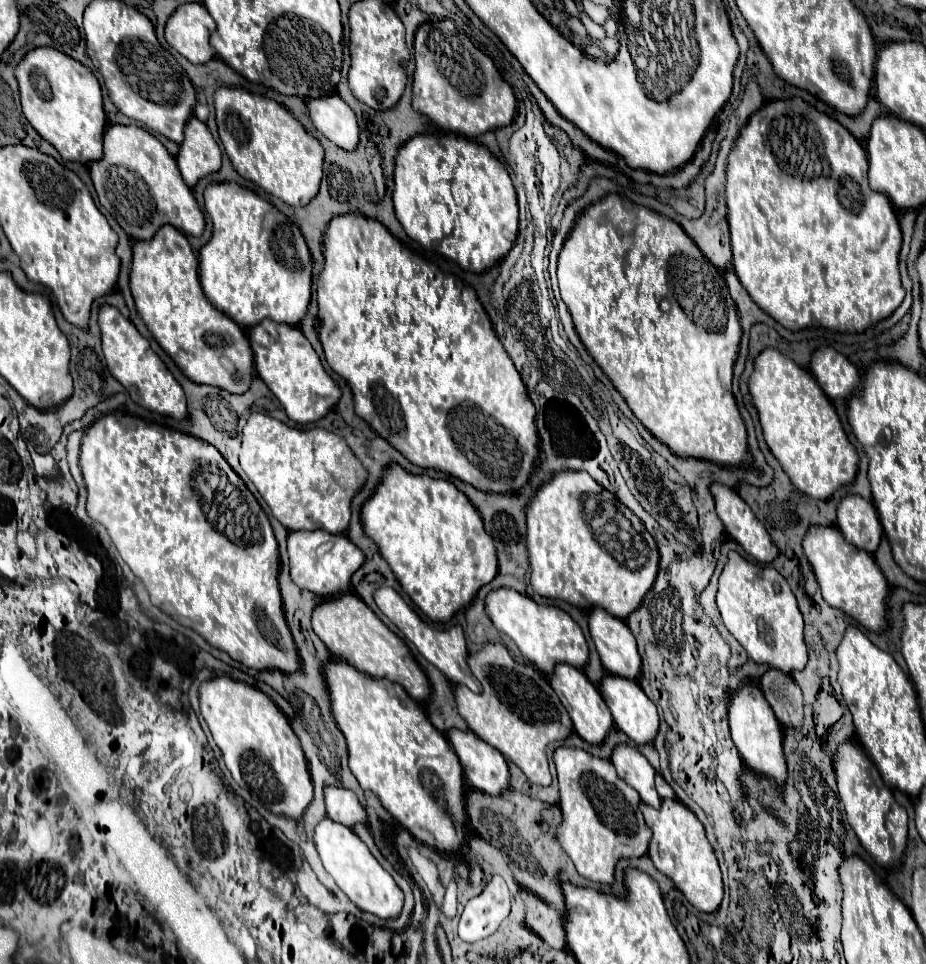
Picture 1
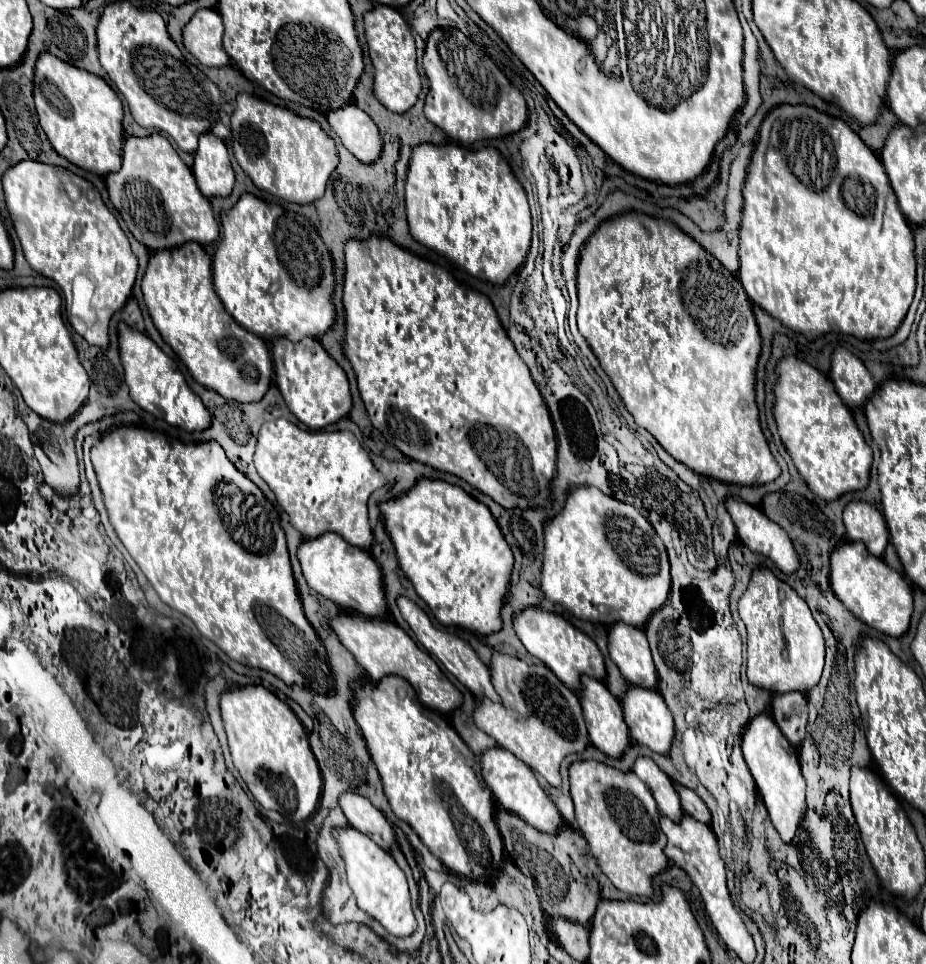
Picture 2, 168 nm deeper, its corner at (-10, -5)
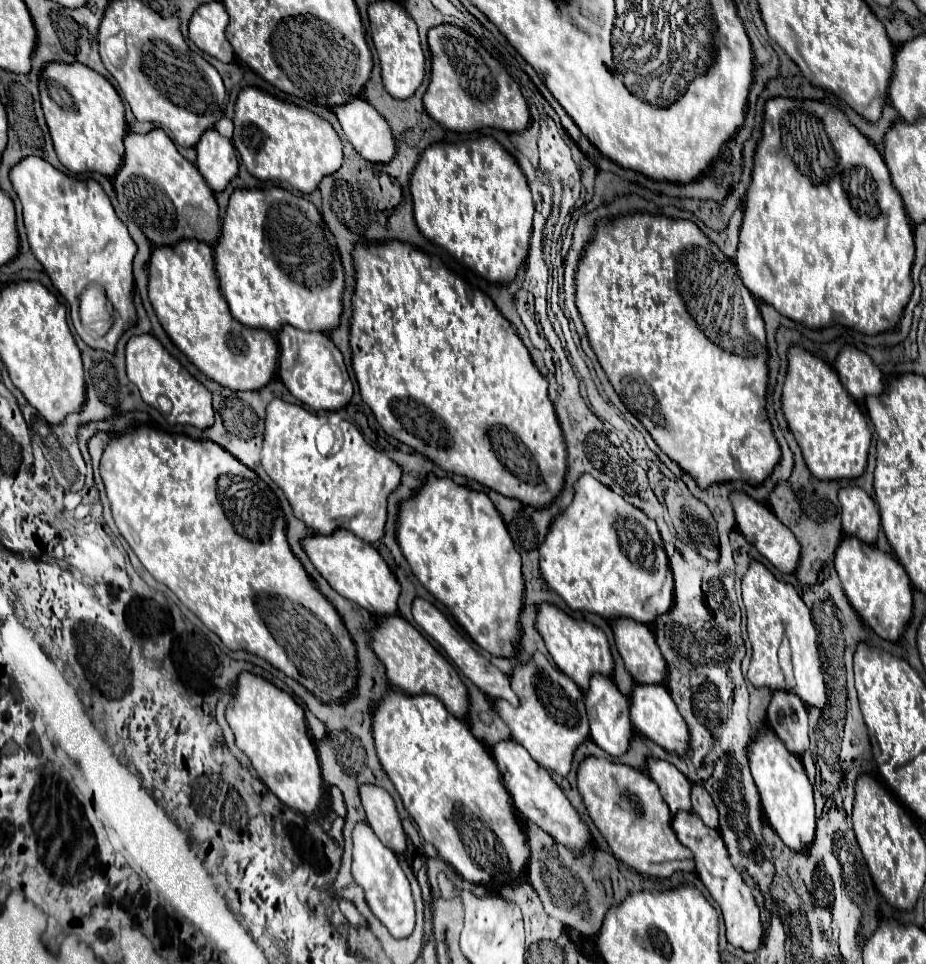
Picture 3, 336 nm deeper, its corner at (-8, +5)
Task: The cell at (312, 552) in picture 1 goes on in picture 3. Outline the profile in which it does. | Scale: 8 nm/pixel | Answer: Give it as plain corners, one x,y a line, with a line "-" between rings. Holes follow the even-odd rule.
336,529
330,535
310,535
300,541
302,549
306,551
312,565
318,569
318,573
328,581
328,585
346,597
348,601
360,605
362,609
370,611
372,615
392,615
396,613
396,601
400,595
400,585
392,571
388,569
386,561
380,557
380,553
364,543
362,539
356,539
356,535

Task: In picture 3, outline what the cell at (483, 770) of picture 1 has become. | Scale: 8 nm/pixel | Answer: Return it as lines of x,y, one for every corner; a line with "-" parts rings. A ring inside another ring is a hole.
512,739
496,743
492,747
492,757
494,757
496,765
498,765
498,771
502,775
504,787
508,789
518,815
524,821
536,823
540,829
544,829
548,835
552,835
558,843
562,843
568,849
572,849
574,853
582,855
582,851
590,843
590,833
588,833
584,821
580,819
580,815
576,813
576,809
570,805
566,795
562,793
562,789
552,781
548,771
544,767
540,767
528,755
528,751
522,745
518,745
516,741
512,741

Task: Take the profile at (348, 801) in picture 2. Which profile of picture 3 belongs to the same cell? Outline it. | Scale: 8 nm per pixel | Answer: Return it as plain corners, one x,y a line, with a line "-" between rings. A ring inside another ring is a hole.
360,785
360,799
366,813
366,823
378,835
378,839
394,853
404,853
406,835
394,799
376,785

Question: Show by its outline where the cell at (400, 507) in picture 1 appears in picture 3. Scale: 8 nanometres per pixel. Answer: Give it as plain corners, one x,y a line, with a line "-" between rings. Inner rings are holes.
428,475
426,483
412,499
400,503
398,511
398,545
416,575
416,579
456,617
462,629
484,651
498,657
512,657
518,647
518,615
522,611
522,563
514,543
486,493
456,485
452,479

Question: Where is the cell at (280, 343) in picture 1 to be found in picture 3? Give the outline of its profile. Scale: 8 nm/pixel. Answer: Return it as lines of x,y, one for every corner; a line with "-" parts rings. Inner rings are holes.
282,327
278,335
280,345
280,379
286,389
314,411
338,411
352,399
352,381
348,377
342,353
320,331
296,331
296,327

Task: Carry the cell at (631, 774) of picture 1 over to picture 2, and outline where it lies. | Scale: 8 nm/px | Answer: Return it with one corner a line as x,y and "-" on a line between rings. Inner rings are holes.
638,757
632,771
646,783
662,815
674,821
680,821
684,817
684,809
678,801
678,791
674,789
672,779
666,773
662,773
662,769
658,769
658,765
654,765
652,759

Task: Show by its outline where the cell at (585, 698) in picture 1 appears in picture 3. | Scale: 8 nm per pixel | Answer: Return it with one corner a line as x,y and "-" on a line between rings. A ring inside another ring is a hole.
592,675
590,689
586,691
586,711
590,719
590,737
608,755
618,757
626,753
628,739
632,739
632,723
628,719
628,697
624,697
614,681
604,675

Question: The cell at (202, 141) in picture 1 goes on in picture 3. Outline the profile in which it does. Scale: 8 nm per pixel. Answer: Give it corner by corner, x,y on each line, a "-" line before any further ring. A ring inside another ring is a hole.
216,129
204,131
196,143
196,167
212,191
224,191
238,173
238,159
230,139
222,137

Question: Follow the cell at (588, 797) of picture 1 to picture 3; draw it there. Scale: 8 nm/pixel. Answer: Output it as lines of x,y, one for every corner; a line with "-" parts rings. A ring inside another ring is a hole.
588,755
578,767
578,791
586,805
590,819
594,821
594,825
606,839
606,843
612,849
612,853
616,855
616,859
624,861
628,867
632,867
634,871
648,875
648,877
670,877
676,871
694,871
692,851
686,849
684,845
680,845
676,835
668,827
672,813
670,813
666,801
662,799
660,789
646,773
642,773
634,767
628,767
628,765
620,765
620,763
612,763
608,759
598,759
594,755

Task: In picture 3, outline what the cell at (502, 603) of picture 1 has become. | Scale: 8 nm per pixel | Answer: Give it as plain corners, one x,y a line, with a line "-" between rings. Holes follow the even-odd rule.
542,603
538,607
534,627
542,635
542,639
546,643
546,649
552,655
558,669
562,673
566,673
572,681
576,681
576,685
582,691
588,691
588,681
594,673
612,675
614,659
612,659
608,639
606,639
602,629
594,627
588,621
576,621
570,615
566,615
562,609
558,609
556,605
548,605
548,603

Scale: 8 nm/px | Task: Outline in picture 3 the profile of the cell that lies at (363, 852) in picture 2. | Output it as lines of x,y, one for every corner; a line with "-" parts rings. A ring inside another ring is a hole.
358,823
352,831
352,839
354,839
352,877
364,889
368,907
388,927
388,931
396,939
408,937
414,929
414,901
412,901
410,883
408,883
404,871
400,869
396,855
388,847
382,845
382,841
368,827
368,823

